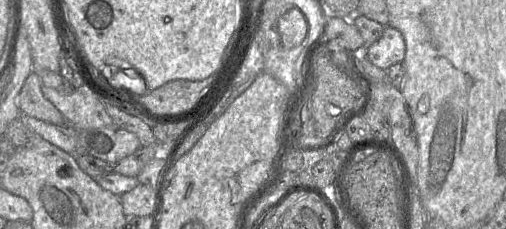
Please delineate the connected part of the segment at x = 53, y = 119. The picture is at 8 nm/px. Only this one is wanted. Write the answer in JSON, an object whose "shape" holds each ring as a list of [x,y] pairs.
{"shape":[[[32,72],[26,79],[18,96],[20,113],[57,126],[67,126],[62,113],[42,93],[39,75]]]}

